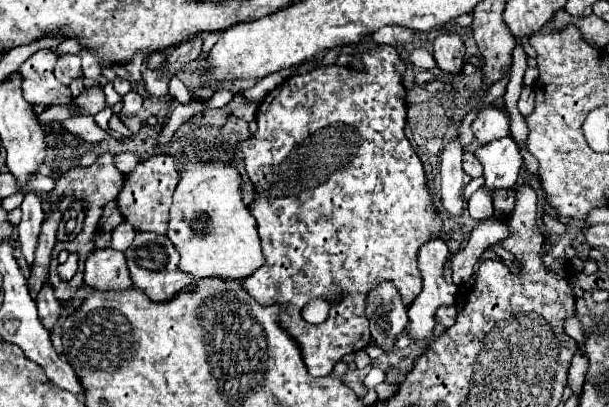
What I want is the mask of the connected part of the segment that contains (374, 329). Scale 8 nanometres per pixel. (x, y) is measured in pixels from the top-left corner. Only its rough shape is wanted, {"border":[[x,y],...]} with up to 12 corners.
{"border":[[392,283],[366,295],[372,339],[390,351],[408,325],[408,305]]}

